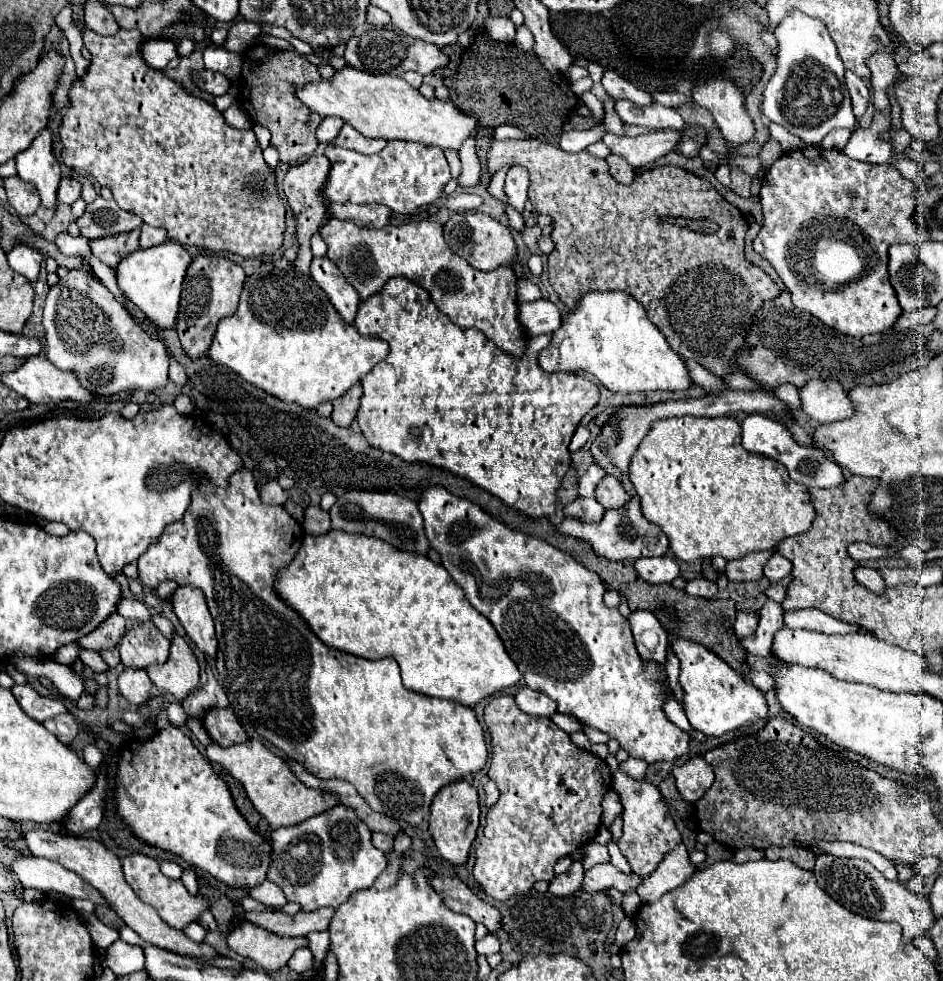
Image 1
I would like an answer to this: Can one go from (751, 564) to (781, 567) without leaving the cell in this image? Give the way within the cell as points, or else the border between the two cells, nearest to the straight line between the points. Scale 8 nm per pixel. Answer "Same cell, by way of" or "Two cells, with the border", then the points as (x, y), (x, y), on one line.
Two cells, with the border (764, 578), (764, 565), (766, 565), (766, 563), (770, 560), (770, 557), (776, 551)

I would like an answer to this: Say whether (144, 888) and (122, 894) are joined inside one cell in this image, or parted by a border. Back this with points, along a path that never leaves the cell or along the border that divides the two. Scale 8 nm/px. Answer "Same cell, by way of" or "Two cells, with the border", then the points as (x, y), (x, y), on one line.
Two cells, with the border (121, 858), (126, 883), (134, 890), (140, 901), (156, 909), (158, 915), (161, 915), (161, 918), (165, 921), (165, 924), (181, 929)

